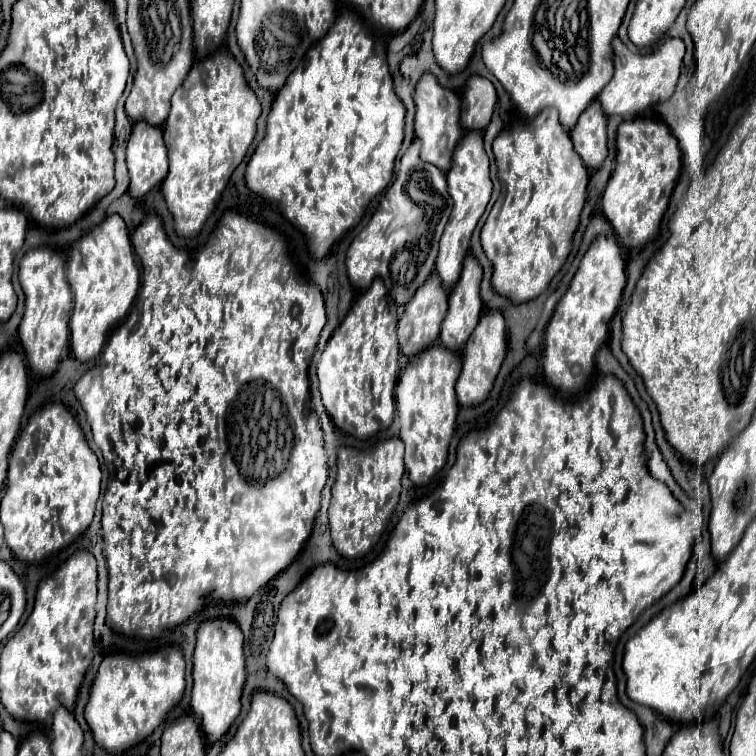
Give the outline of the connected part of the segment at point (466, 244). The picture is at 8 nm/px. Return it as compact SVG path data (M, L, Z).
M464 132L462 140L458 142L454 156L452 156L452 168L446 174L448 178L448 192L454 200L454 208L450 214L450 220L446 224L446 230L442 234L440 240L440 252L438 252L438 260L436 260L436 274L440 276L442 284L446 290L450 290L462 270L462 262L464 256L470 248L470 236L480 220L480 216L484 214L490 196L492 196L492 180L490 180L490 166L488 166L488 156L484 152L484 140L482 140L482 132Z

